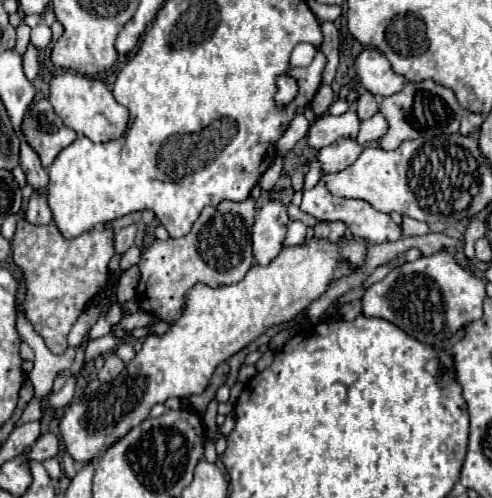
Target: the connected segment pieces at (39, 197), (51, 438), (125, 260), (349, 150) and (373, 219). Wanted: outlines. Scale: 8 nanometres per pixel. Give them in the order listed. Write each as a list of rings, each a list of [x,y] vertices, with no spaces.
[[[33,194],[31,196],[31,202],[29,202],[29,208],[27,208],[25,218],[31,224],[35,224],[35,226],[41,226],[41,224],[49,224],[51,222],[51,210],[49,210],[47,200],[43,198],[43,194]]]
[[[51,432],[41,434],[37,438],[37,442],[29,448],[29,460],[37,460],[37,462],[45,462],[49,458],[55,458],[59,454],[59,438]]]
[[[131,247],[123,256],[120,262],[120,267],[123,271],[129,269],[131,266],[139,263],[142,250],[139,247]]]
[[[345,138],[345,140],[337,140],[335,144],[321,148],[319,150],[319,164],[321,164],[321,174],[327,172],[341,172],[343,168],[347,168],[347,164],[353,164],[359,154],[363,152],[365,146],[359,146],[355,140]]]
[[[319,182],[317,186],[313,186],[311,190],[303,192],[303,202],[301,202],[301,210],[315,216],[317,220],[325,222],[325,220],[339,220],[345,222],[347,228],[353,232],[353,236],[361,236],[369,246],[373,244],[385,244],[385,242],[395,242],[405,238],[401,228],[397,224],[393,224],[389,214],[383,214],[379,210],[375,210],[371,204],[367,204],[365,200],[353,200],[353,198],[341,198],[341,196],[333,196],[327,188],[327,184]]]

